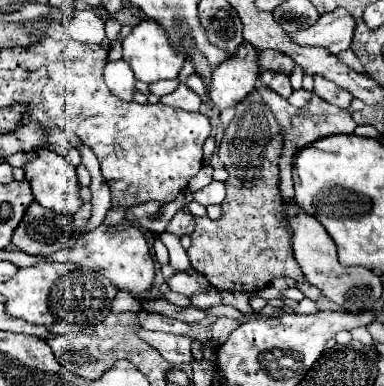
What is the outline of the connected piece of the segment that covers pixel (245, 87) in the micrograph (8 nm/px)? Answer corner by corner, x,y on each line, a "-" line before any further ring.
242,42
232,58
228,58
228,62
222,62
214,70
210,100
218,110
236,106
244,96
254,92
254,84
260,76
258,54
260,52
254,46

